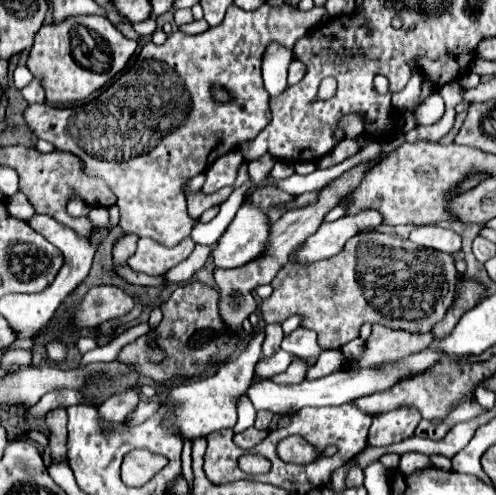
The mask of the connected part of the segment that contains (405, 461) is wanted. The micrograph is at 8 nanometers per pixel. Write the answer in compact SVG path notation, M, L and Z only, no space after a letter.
M405 452L401 456L401 464L399 464L403 474L411 474L415 470L423 470L423 468L430 468L432 466L433 464L429 460L429 456L421 454L421 452Z

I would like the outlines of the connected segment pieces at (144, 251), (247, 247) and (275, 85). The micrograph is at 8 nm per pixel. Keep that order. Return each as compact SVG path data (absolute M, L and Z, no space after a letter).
M141 238L137 242L137 252L127 260L127 264L135 272L159 276L159 274L169 272L181 260L185 260L191 254L193 246L195 246L195 242L191 238L183 240L181 244L177 244L171 250L165 248L165 246L161 246L159 242L151 240L151 238Z
M243 204L229 224L227 232L213 248L213 260L217 268L237 268L261 256L267 246L269 224L267 216L251 206Z
M270 44L263 56L263 84L271 96L281 94L287 88L287 66L293 60L293 52L279 44Z

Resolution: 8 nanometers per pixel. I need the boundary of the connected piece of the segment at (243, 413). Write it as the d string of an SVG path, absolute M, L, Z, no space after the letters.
M241 402L241 406L239 406L239 420L237 420L237 424L235 424L235 432L241 432L241 430L247 430L249 426L253 426L253 422L255 422L255 410L253 410L253 406L249 404L249 402Z

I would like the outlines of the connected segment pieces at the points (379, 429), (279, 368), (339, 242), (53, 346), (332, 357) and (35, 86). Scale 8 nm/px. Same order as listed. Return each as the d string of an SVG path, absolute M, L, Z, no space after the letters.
M399 408L373 416L373 424L369 428L369 446L387 446L411 438L419 422L421 414L415 408Z
M279 350L279 352L277 352L275 356L271 356L271 358L261 358L259 364L255 366L255 376L259 376L261 380L271 378L271 376L283 372L293 358L295 358L295 356L291 356L291 354L283 352L283 350Z
M365 210L357 216L345 216L335 222L325 222L319 226L319 232L315 232L315 236L311 236L307 244L303 244L303 248L297 248L293 252L297 258L295 262L301 266L307 266L307 264L331 258L339 254L345 242L353 238L357 232L373 230L379 224L381 224L381 214L377 214L375 210Z
M60 338L51 341L47 345L47 356L49 359L53 360L56 363L60 363L61 361L64 360L66 356L66 351L67 348L61 342Z
M325 350L319 358L317 358L317 364L309 370L307 378L321 378L325 374L331 374L335 372L339 366L343 366L345 362L345 356L341 350Z
M33 80L29 86L25 86L21 90L21 94L29 104L43 104L45 102L45 92L37 80Z

